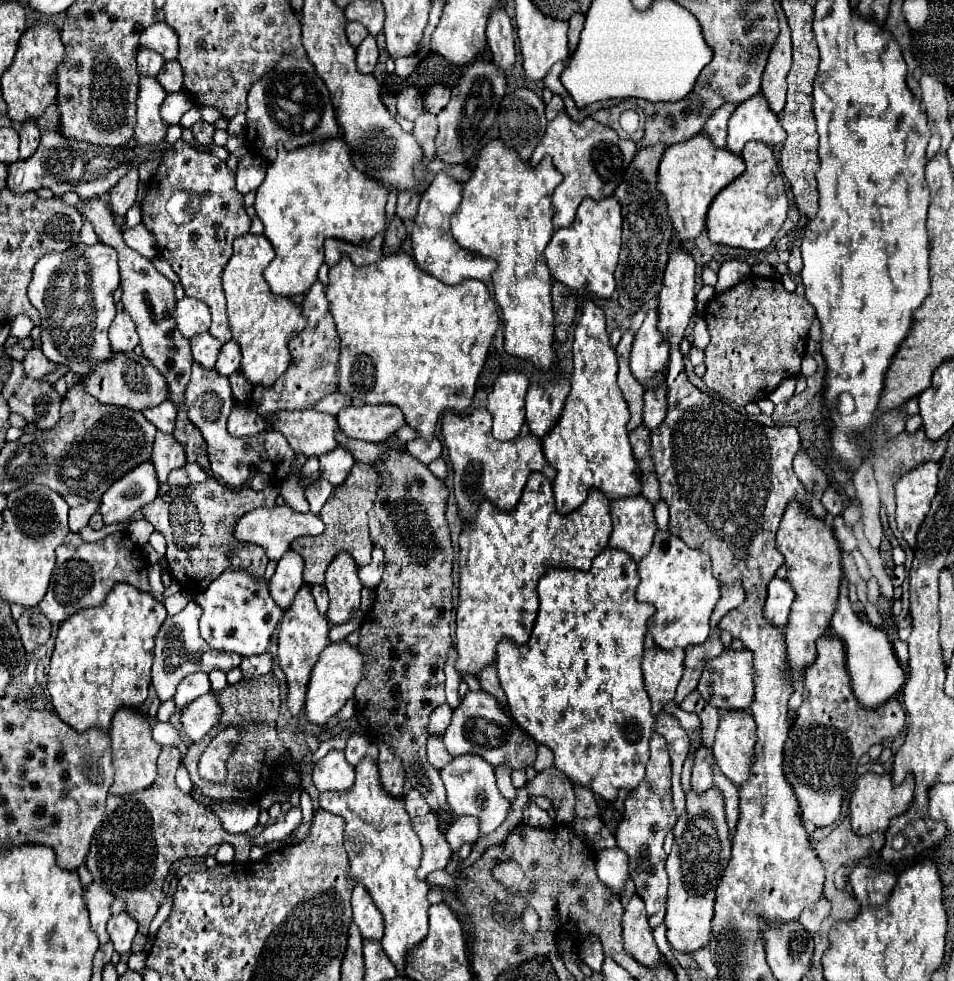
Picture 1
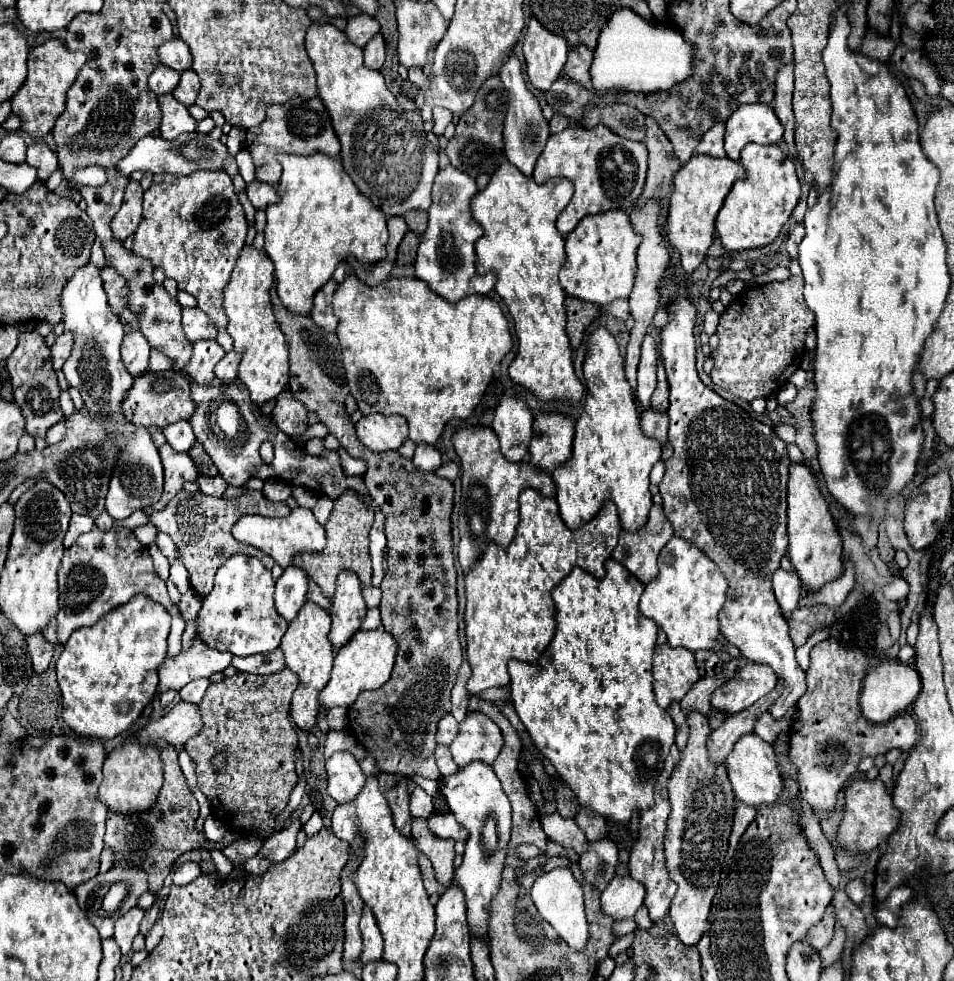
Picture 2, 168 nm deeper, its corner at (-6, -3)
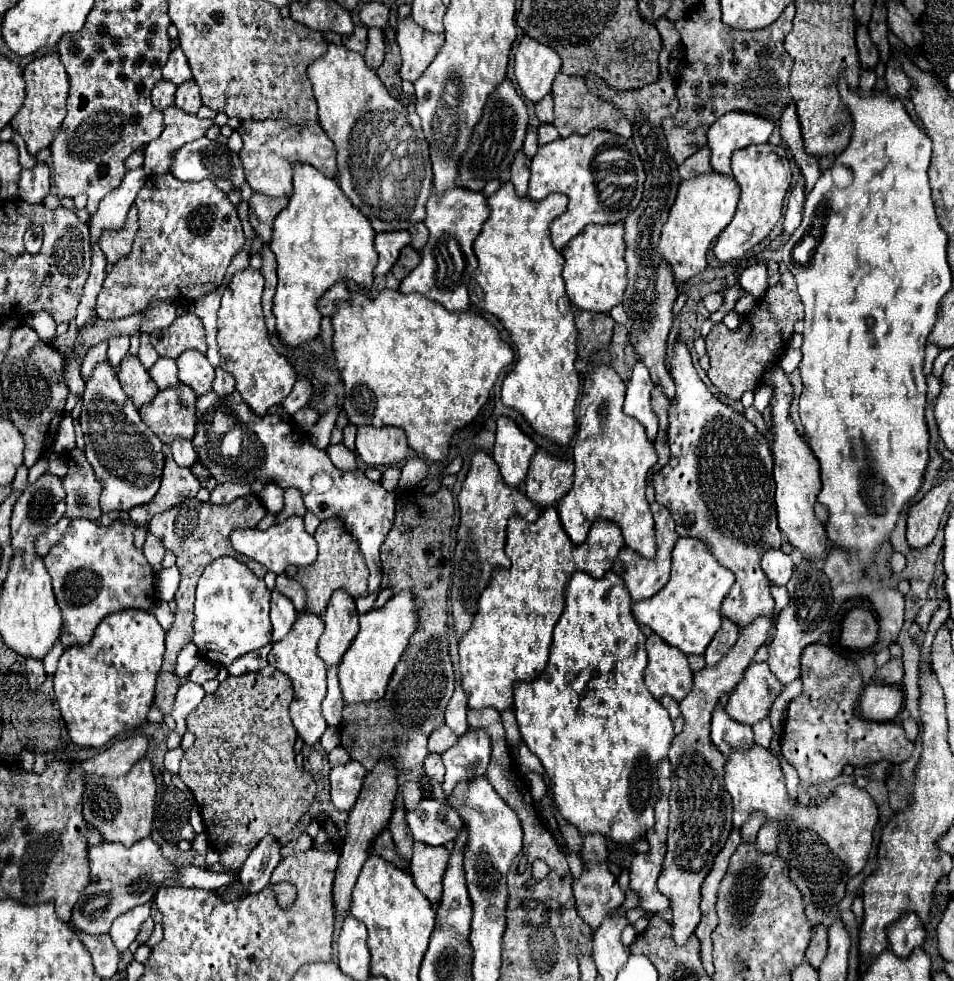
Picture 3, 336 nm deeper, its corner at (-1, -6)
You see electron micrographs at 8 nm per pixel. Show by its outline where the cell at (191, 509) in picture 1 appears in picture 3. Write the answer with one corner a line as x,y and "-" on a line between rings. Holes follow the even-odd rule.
255,494
237,498
233,504
211,504
211,502
199,502
197,498
193,500
185,500
185,504
179,504
177,508
171,508
169,512
163,512
161,516
153,516
153,520
149,522
149,532
153,536
157,536
163,546
167,550
171,550
177,556
177,568
181,572
181,584
175,592
175,602
177,602
177,612
175,612
175,622
173,626
167,630
167,650
165,650
165,660
163,660
163,668
159,672
157,678
157,694
155,694
155,706
163,712
163,714
171,714
173,712
173,702
175,702
175,694
179,690
179,678
175,676
175,662
177,662
177,654
181,652
181,648
185,644
191,642
193,638
193,602
195,602
195,586
197,580
201,578
203,570
207,568
207,564
211,564
213,560
221,558
221,556
233,556
235,560
243,562
257,578
263,578
267,574
267,568
261,568
261,564
257,564
255,560
245,560
245,556
233,552
233,546
229,542
229,534
235,528
247,528
247,526
257,526
259,520
267,514
265,506
261,504
261,500

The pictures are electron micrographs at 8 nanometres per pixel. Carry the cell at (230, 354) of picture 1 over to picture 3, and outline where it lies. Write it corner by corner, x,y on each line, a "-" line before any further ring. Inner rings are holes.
217,368
217,376
213,380
213,392
217,396
229,396
235,390
235,380
223,368

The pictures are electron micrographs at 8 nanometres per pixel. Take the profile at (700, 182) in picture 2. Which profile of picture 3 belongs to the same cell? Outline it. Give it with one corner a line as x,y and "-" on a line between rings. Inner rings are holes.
695,176
693,180
683,180
679,184
677,200
671,206
669,218
663,226
659,252
665,256
665,262
671,266
677,282
685,282
695,274
703,272
707,266
707,252
711,242
721,234
721,230
731,222
735,206
739,200
739,186
731,176

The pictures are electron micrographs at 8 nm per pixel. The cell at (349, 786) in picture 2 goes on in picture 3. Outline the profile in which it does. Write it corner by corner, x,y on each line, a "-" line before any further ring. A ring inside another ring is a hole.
347,762
343,766
331,768
331,802
337,810
351,812
355,800
361,792
367,770
357,762

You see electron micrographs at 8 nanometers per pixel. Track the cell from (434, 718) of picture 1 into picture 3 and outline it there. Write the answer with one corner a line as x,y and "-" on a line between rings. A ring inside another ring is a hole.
441,724
437,730
431,732
427,750
429,750
429,752
437,752
437,754
443,754
445,750
449,750
449,748
455,746
455,744
457,744
455,732
453,732
447,724

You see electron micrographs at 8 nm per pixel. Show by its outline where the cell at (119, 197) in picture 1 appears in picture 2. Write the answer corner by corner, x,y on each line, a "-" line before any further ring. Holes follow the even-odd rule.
130,179
128,185
126,185
126,191
124,191
124,201
122,201
122,207
120,211
116,213
116,217
112,219
112,233
116,239
126,239
130,237
140,219
142,219
142,187
138,181

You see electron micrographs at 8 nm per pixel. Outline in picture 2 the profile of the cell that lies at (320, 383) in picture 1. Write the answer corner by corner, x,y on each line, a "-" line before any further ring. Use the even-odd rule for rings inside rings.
330,279
316,295
314,295
314,307
308,313
308,317
326,333
336,333
338,319
332,313
332,295
336,291
336,283

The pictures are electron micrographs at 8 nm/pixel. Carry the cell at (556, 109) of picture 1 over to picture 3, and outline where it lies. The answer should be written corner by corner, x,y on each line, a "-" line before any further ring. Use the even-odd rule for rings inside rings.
541,124
537,128
537,142
539,142
539,146
545,146
547,142
553,142
557,138
559,138
559,132
557,132
557,128
553,124

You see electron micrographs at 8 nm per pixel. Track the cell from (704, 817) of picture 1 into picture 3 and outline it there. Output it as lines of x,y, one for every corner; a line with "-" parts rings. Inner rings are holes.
759,616
753,624
747,624
739,632
739,640
735,646
717,662
715,666
705,666
693,676
693,690
679,702
679,710
685,718
683,732
673,738
669,746
671,760
671,816
669,816
669,838
667,838
667,854
657,878
657,888
671,900
673,908
673,940
677,944
685,944
687,938
695,932
701,920
701,882
709,874
715,856
725,846
727,836
731,834
731,800
729,792
725,792
725,762
727,758
717,752
711,742
711,714
717,708
723,694
729,694
735,684
743,678
747,664
753,662
759,646
771,640
775,630
773,620
767,616

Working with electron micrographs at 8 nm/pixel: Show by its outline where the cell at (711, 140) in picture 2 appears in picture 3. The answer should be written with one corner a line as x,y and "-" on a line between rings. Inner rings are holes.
701,148
701,152
689,156
689,160
685,160
685,164
679,166
679,176
683,180
689,180
693,176
699,176
699,174
709,174
711,168
709,168
709,148

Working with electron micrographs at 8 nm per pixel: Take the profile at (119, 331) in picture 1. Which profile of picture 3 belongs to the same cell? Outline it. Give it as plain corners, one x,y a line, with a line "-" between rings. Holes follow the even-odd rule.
125,356
117,378
119,378
125,394
133,400
135,408
141,408
141,406
149,404
159,390
157,384
151,380
149,372
143,370
137,356

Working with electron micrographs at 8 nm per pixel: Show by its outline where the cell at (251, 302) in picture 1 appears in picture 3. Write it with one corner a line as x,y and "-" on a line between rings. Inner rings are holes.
243,270
233,276
229,288
223,292
219,308
219,354
221,368
235,378
235,386
243,402
257,414
265,416
271,406
277,406
291,392
297,372
295,368
275,352
269,342
269,332
265,328
265,318
261,312
261,294
263,294
263,276
257,270

